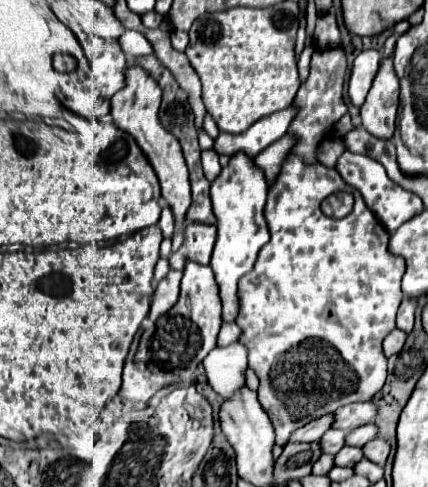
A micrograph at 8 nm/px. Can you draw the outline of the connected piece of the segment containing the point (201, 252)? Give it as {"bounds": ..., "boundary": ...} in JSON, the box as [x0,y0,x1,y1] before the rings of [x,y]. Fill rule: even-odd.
{"bounds":[169,224,215,270],"boundary":[[[189,224],[185,228],[185,240],[181,248],[169,257],[170,268],[183,270],[185,262],[201,262],[203,266],[207,266],[215,244],[215,232],[215,226]]]}

